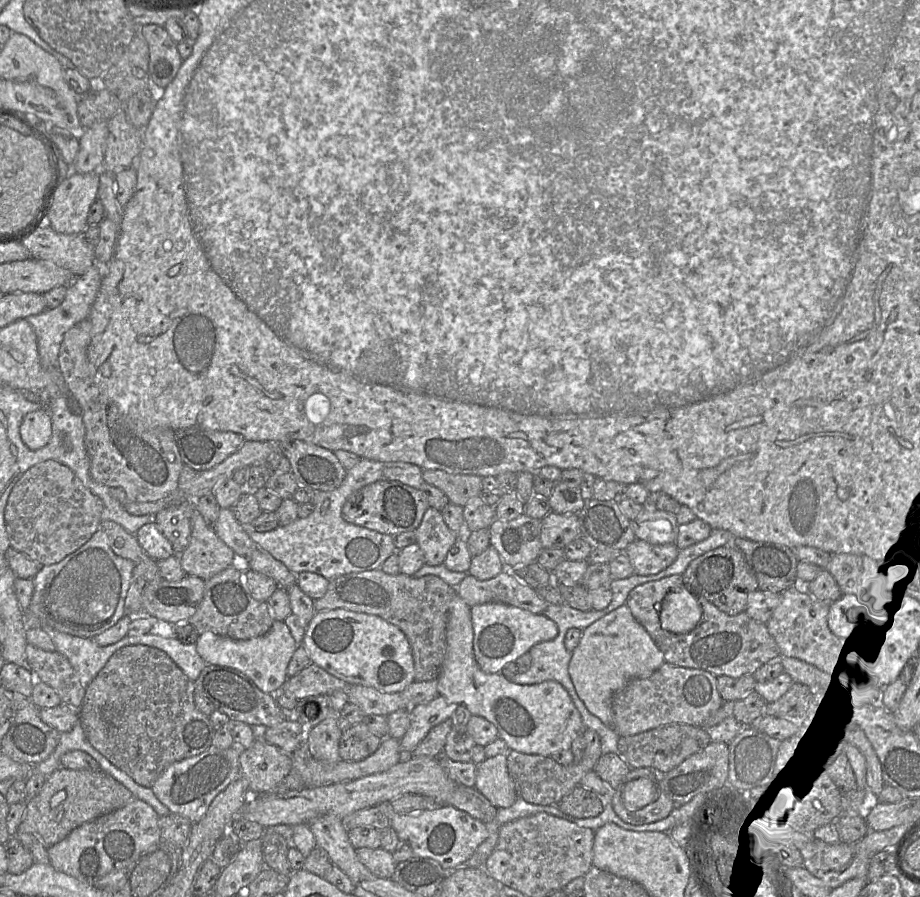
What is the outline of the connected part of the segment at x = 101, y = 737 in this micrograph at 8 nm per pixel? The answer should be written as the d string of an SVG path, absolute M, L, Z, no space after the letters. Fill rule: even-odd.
M147 645L125 646L109 658L86 687L79 709L80 724L90 744L138 784L151 788L172 763L199 755L211 745L214 728L194 703L195 685L162 650Z

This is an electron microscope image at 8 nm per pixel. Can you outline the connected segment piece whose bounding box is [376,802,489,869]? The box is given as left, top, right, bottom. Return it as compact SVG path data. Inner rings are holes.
M382 802L376 807L386 816L389 827L396 831L399 839L411 847L415 856L431 858L444 869L467 861L489 836L484 822L451 805L432 806L408 815L396 813L391 802Z

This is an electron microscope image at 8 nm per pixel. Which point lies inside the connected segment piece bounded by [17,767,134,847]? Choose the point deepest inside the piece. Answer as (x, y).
(69, 798)

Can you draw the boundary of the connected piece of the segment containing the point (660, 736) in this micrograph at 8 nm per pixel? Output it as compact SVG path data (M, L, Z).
M671 723L630 736L621 736L618 753L632 768L654 768L664 773L677 767L684 759L704 749L711 742L705 729L685 723Z

